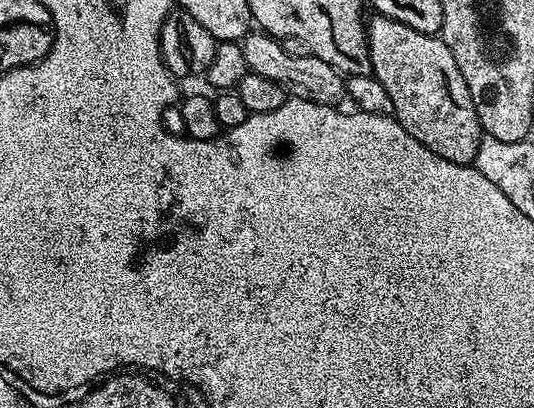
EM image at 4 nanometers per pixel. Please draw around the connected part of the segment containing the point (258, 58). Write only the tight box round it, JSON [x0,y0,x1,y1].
[241,29,346,107]

